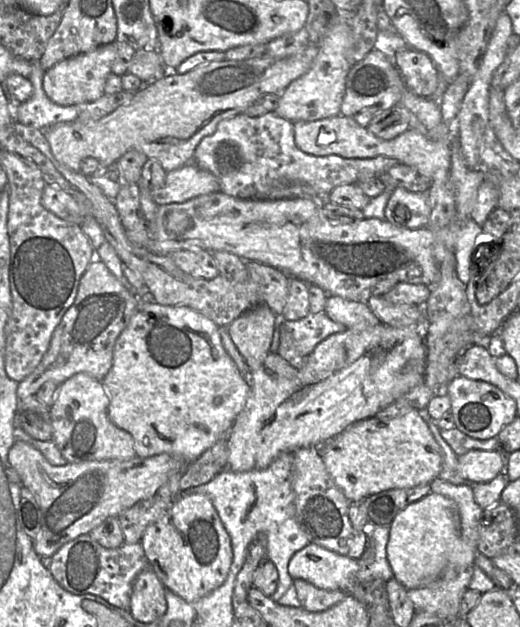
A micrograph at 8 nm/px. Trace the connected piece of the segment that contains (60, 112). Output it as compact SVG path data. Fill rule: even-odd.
M39 60L31 62L28 79L33 86L33 94L30 99L19 105L18 122L38 129L46 129L58 123L75 121L80 106L61 106L52 102L43 90L42 80L45 72Z

